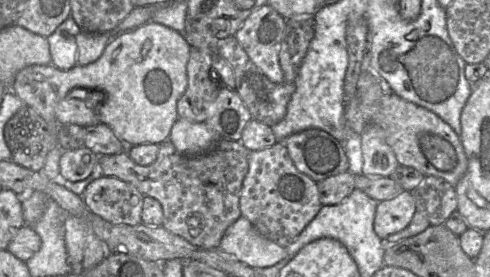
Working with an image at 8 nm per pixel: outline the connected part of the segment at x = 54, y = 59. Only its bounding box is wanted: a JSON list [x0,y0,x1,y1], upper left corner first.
[47,16,82,70]

